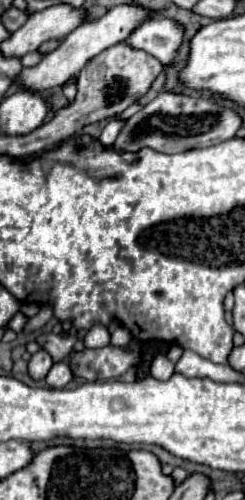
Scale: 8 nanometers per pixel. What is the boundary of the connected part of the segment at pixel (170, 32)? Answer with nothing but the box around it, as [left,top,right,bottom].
[124,18,182,64]

